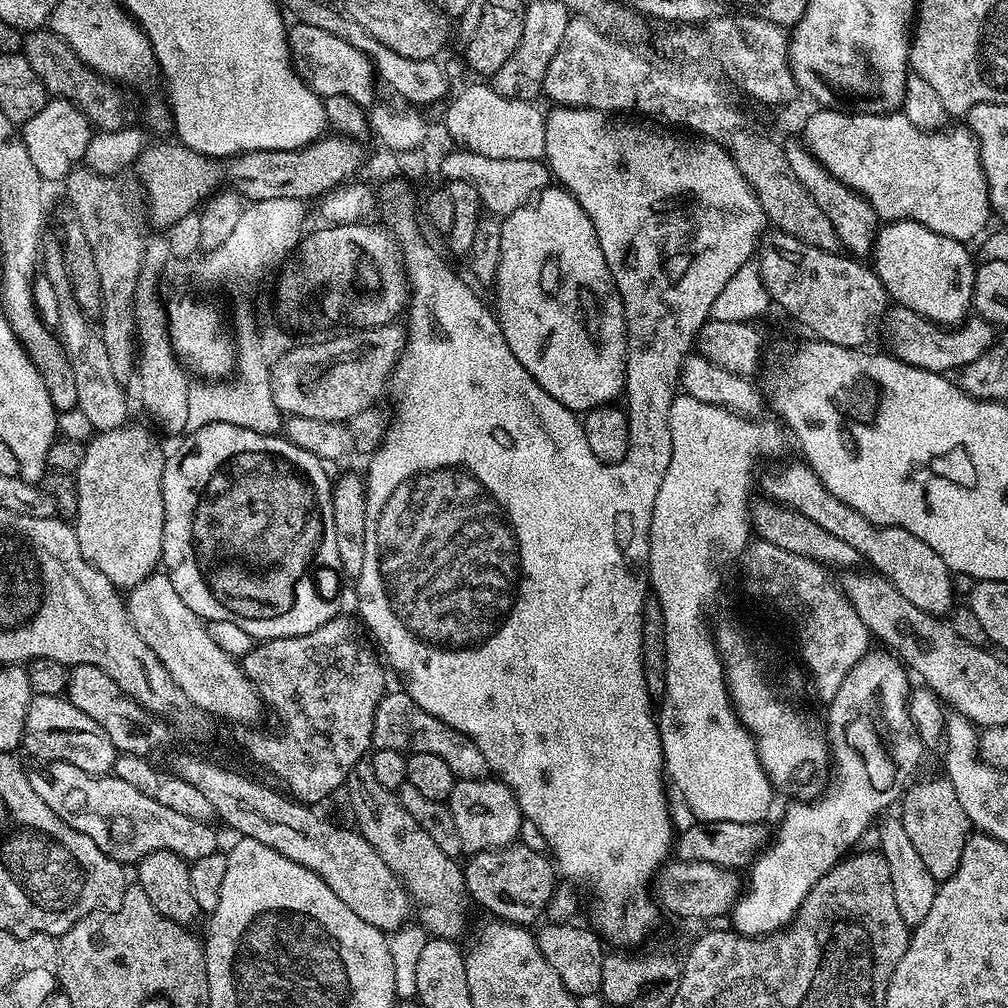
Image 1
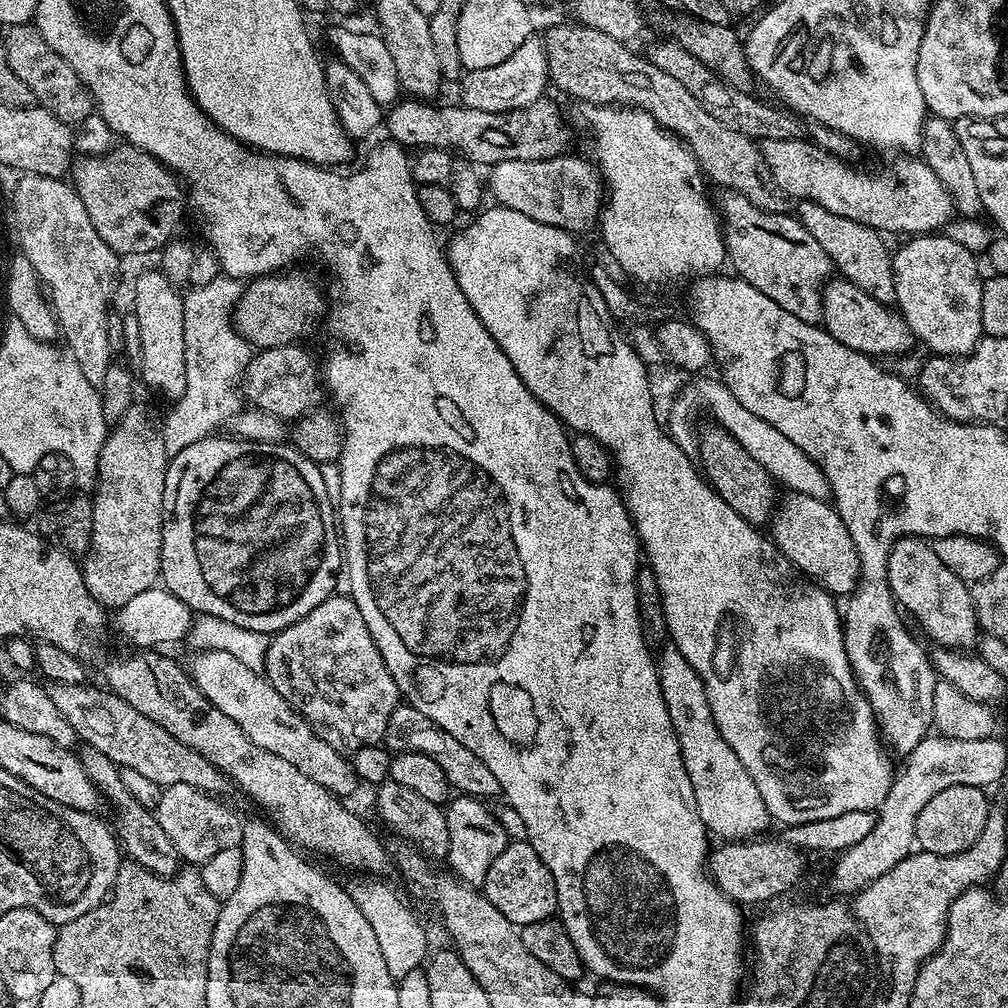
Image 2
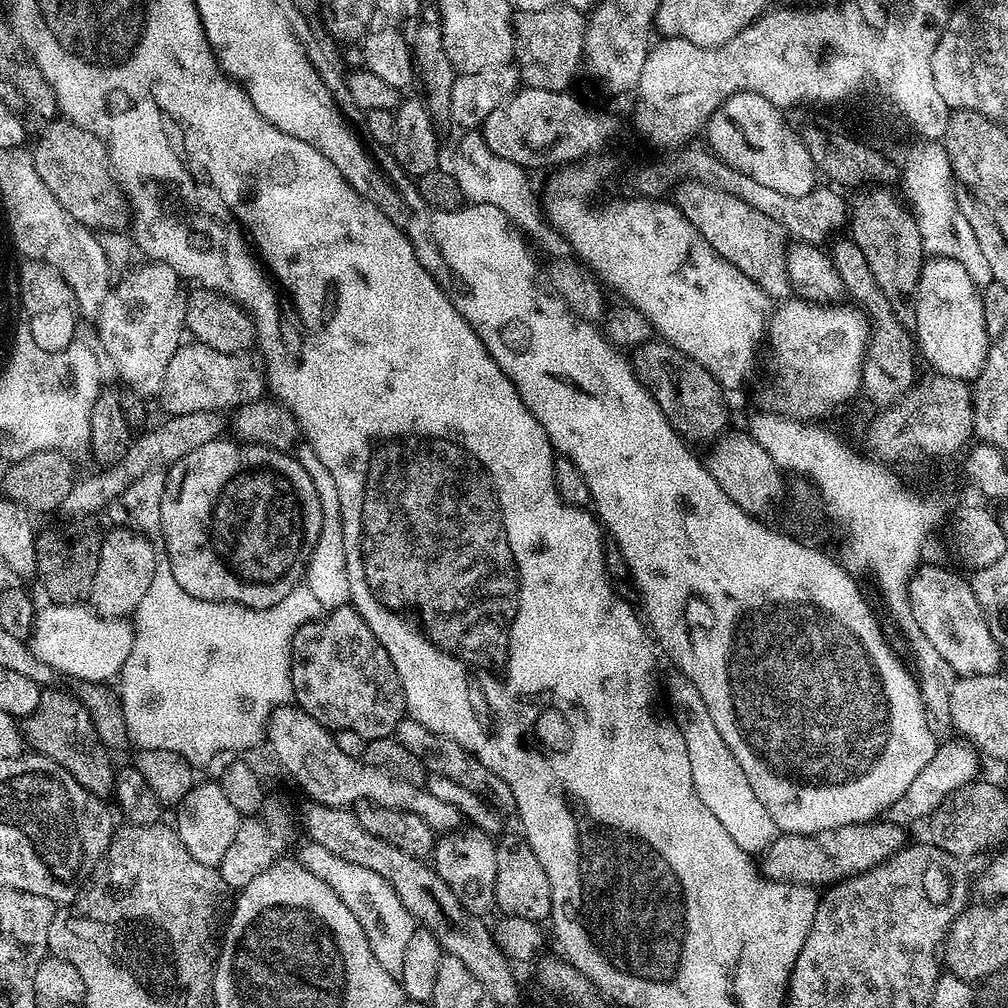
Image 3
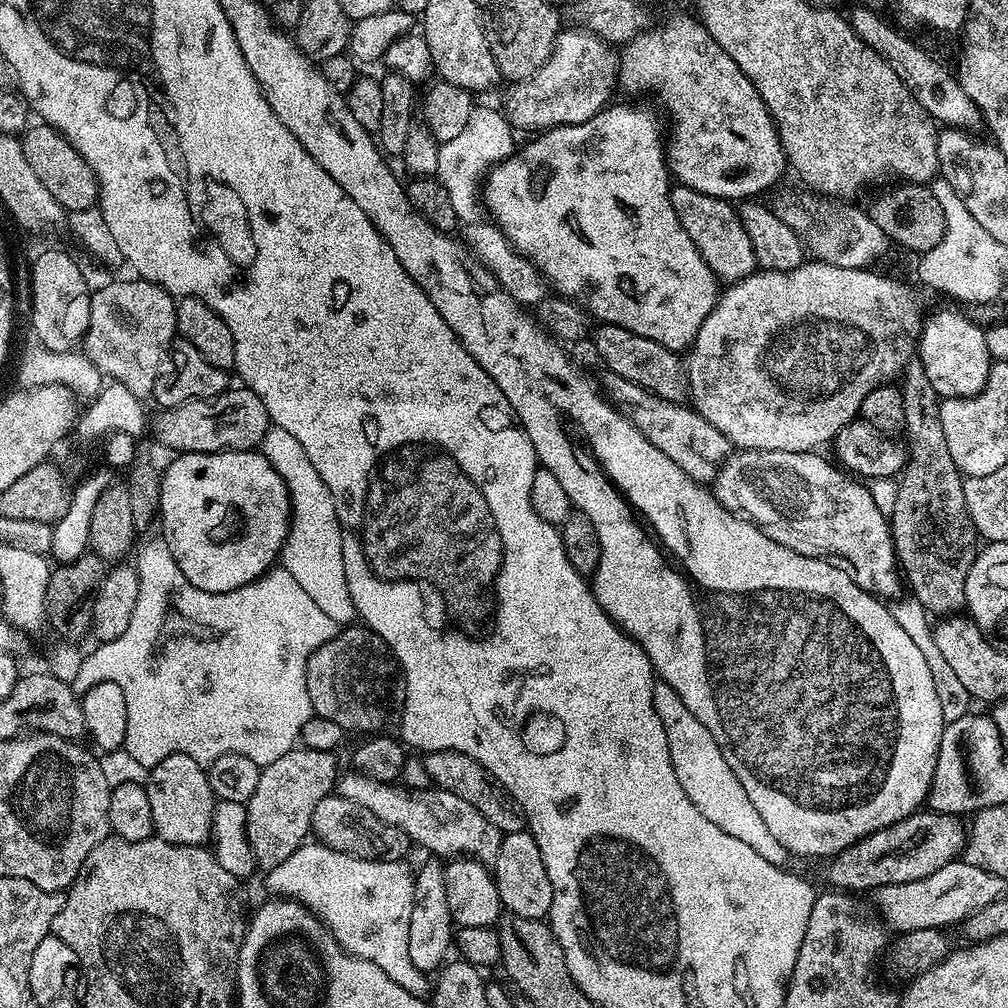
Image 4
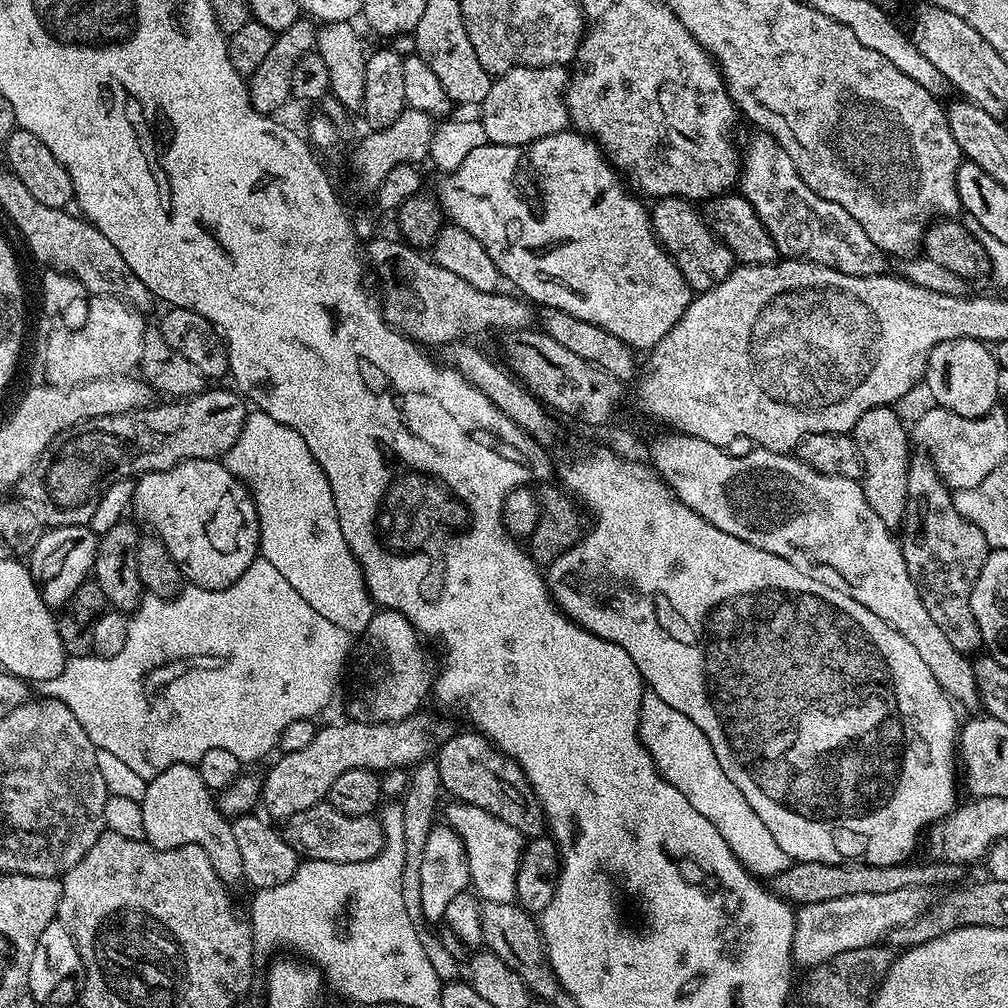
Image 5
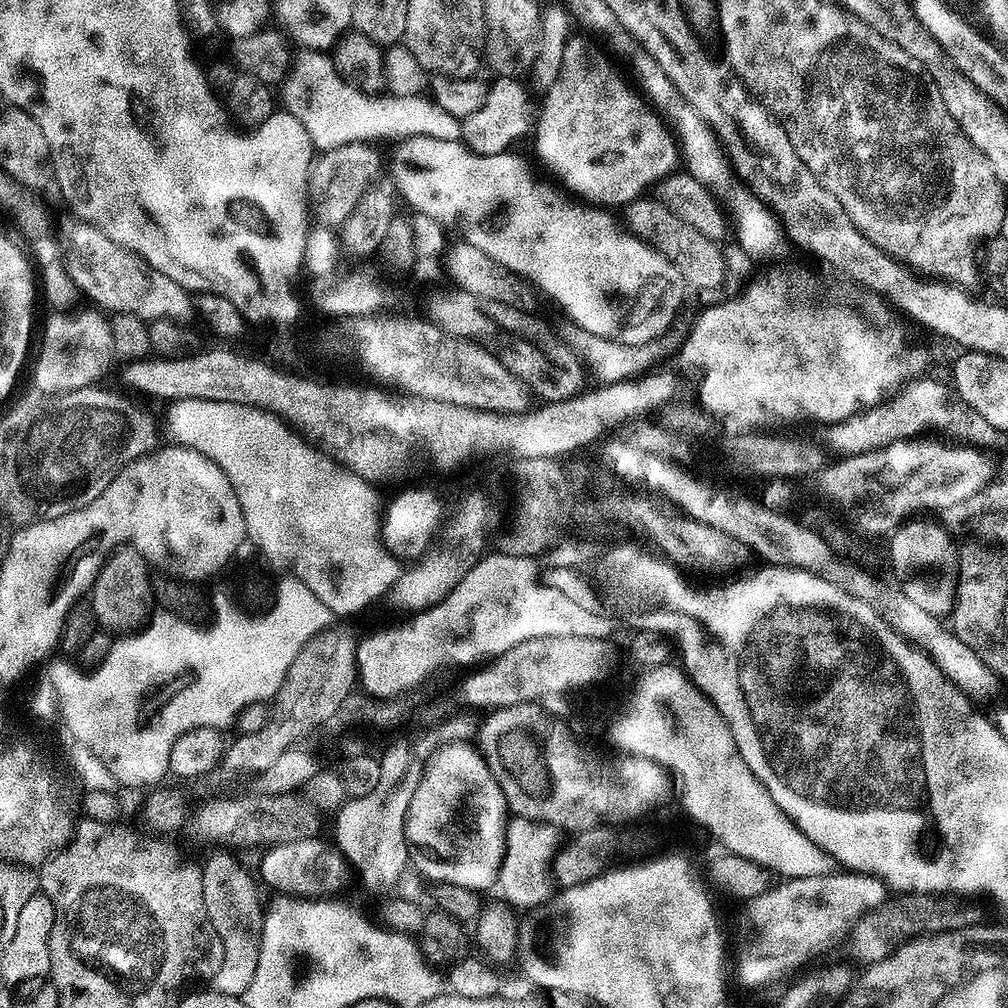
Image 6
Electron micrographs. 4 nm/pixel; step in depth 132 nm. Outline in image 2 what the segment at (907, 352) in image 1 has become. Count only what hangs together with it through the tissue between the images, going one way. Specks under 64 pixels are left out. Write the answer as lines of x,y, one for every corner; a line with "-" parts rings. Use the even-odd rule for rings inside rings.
843,278
829,279
824,285
824,301
822,310
824,319
822,327
829,332
842,346
850,346
850,350
858,350
873,358
880,356
900,356
918,344
910,326
904,321
895,307
878,302
866,294
866,290
858,290
854,282

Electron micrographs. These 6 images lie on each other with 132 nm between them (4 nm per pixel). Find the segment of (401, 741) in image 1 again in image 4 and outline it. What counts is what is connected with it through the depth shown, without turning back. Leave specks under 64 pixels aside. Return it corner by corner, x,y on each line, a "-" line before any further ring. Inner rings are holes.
451,748
427,753
423,757
423,762
426,773
429,774
431,783
435,787
446,790
450,794
458,794
458,798
470,802
470,806
477,808
495,828
500,829
501,833
522,832
527,829
528,819
524,807
474,758

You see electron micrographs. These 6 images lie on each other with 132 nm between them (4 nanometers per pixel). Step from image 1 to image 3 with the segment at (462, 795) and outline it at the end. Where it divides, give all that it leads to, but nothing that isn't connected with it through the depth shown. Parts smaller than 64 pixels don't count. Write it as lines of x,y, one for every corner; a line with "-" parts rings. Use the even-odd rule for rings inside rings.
461,826
453,832
443,833
434,845
430,857
435,872
454,892
458,902
473,916
483,917
484,912
493,911
496,903
494,878
498,874
497,841
491,835
473,826

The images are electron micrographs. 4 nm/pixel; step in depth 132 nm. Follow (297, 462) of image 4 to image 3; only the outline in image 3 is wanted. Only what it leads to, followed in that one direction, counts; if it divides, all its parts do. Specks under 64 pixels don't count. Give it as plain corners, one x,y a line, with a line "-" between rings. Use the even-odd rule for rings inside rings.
297,447
294,455
298,463
306,470
306,474
310,474
315,503
320,503
320,512
324,515
324,525
320,528
320,537
317,538
316,545
312,548
312,557
308,560
306,586
312,591
314,598
318,598
321,609
343,608
351,601
352,595
348,581
348,563
344,549
344,519
340,517
338,486
330,474
330,470
326,470
326,466
322,466
322,458
318,458
318,454
314,454
312,448

